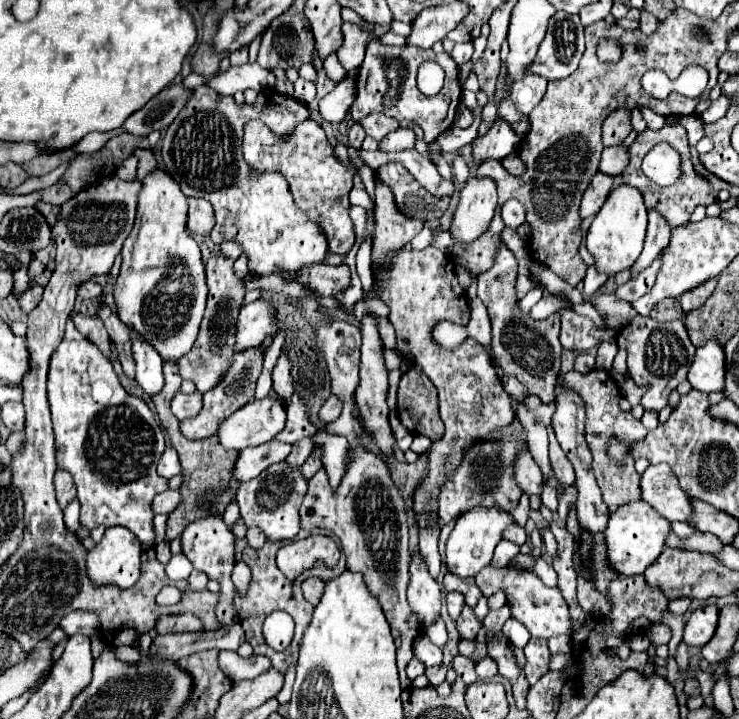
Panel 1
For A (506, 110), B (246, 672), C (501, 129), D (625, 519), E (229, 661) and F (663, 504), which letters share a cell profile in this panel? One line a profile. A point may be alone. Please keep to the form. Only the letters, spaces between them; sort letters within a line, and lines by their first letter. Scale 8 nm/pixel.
A
B E
C
D
F

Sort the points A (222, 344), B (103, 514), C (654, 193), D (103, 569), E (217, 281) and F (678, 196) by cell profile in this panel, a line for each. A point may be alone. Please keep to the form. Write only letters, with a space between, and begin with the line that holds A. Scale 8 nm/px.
A E
B
C F
D

